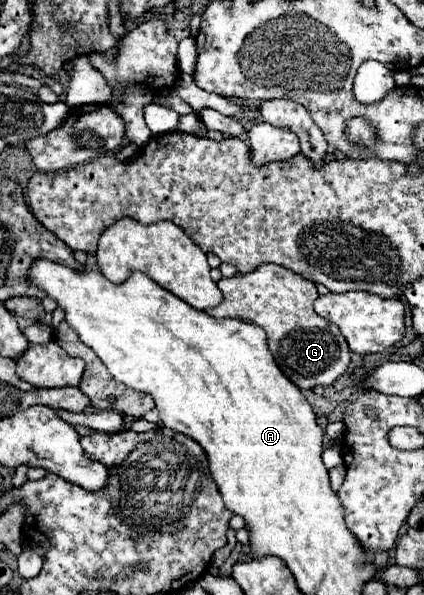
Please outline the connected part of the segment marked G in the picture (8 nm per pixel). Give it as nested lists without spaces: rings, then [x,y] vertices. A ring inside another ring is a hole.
[[[272,263],[260,265],[248,275],[222,277],[218,287],[224,301],[218,307],[210,307],[206,313],[214,317],[234,317],[254,323],[266,331],[268,349],[280,367],[280,371],[300,389],[312,389],[316,385],[330,385],[346,373],[350,363],[350,349],[338,327],[316,315],[312,303],[318,297],[316,285],[286,267]]]

